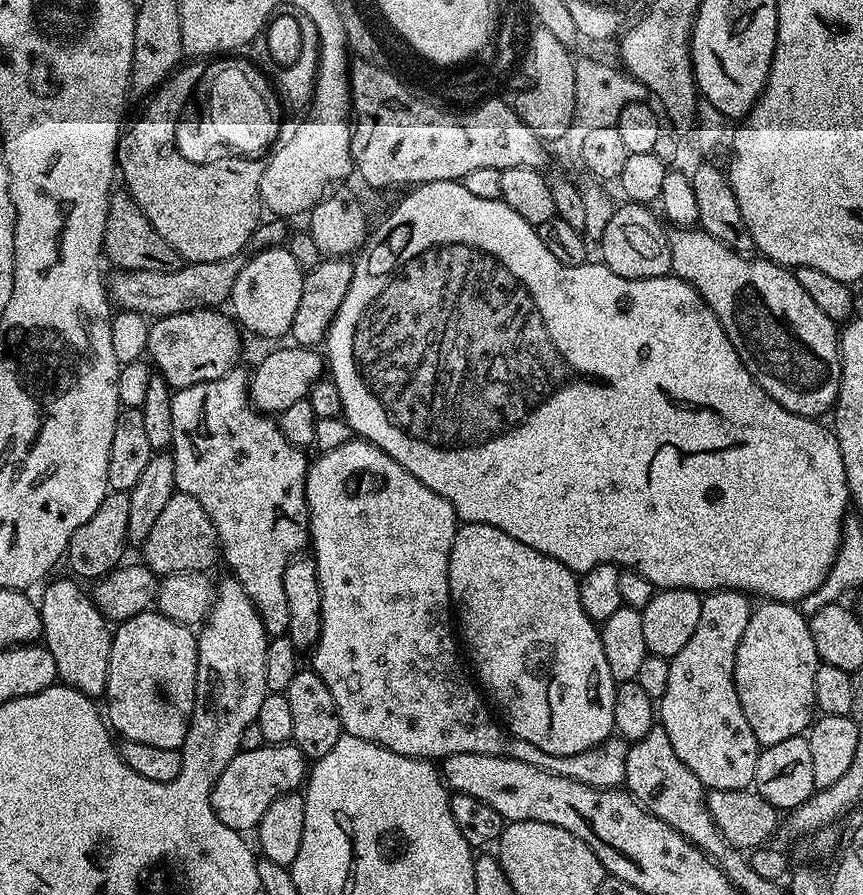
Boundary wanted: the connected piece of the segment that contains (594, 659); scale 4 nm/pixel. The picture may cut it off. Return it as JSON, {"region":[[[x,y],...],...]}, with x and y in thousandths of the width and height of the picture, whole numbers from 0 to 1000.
{"region":[[[538,583],[530,589],[526,610],[521,615],[519,649],[521,650],[525,676],[531,677],[531,711],[535,716],[537,727],[545,739],[546,750],[549,752],[555,768],[560,770],[564,781],[574,788],[577,796],[577,790],[579,790],[581,797],[578,796],[578,799],[581,801],[584,799],[589,803],[589,809],[586,808],[587,817],[592,821],[594,818],[594,823],[598,827],[619,829],[619,834],[623,834],[623,838],[633,838],[635,842],[643,845],[664,845],[685,836],[692,836],[694,831],[699,831],[706,822],[714,818],[711,780],[714,779],[716,761],[707,753],[707,740],[702,740],[702,726],[698,722],[692,694],[683,691],[679,682],[674,682],[672,649],[669,640],[662,639],[651,628],[643,626],[641,621],[634,621],[614,610],[610,610],[610,606],[600,606],[600,601],[591,601],[591,597],[586,597],[572,588]]]}

